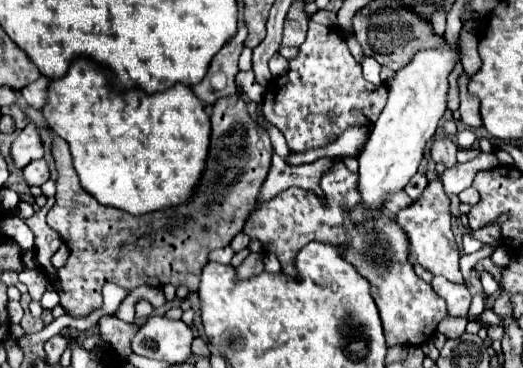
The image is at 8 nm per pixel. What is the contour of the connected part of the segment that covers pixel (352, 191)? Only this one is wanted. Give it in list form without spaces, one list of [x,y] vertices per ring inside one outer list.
[[[339,162],[321,178],[321,188],[325,192],[323,200],[307,190],[283,190],[283,194],[277,194],[271,198],[271,202],[263,202],[259,210],[249,214],[243,232],[251,238],[257,238],[265,252],[277,254],[281,268],[291,276],[295,276],[293,258],[309,240],[343,244],[345,258],[371,282],[371,296],[377,302],[383,320],[387,346],[419,346],[429,342],[437,324],[447,316],[445,300],[415,274],[413,264],[409,262],[407,236],[393,222],[393,218],[381,214],[371,222],[363,222],[359,226],[351,224],[347,208],[353,208],[361,200],[357,192],[357,180],[357,174],[349,172],[345,164]]]

